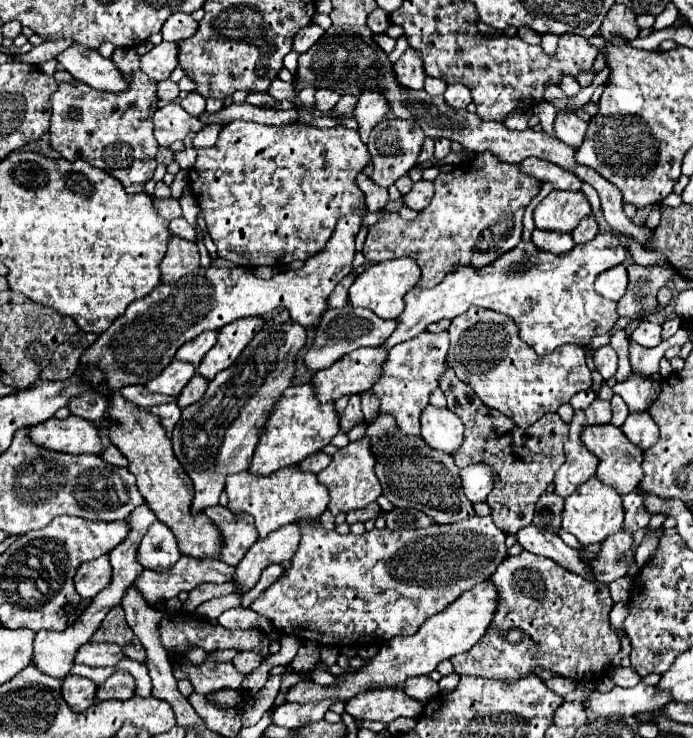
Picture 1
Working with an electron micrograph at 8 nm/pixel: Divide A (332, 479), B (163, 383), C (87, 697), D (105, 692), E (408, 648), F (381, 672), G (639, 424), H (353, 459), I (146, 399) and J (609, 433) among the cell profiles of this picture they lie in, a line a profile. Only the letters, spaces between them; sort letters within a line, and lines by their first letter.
A H
B
C
D
E F
G
I
J

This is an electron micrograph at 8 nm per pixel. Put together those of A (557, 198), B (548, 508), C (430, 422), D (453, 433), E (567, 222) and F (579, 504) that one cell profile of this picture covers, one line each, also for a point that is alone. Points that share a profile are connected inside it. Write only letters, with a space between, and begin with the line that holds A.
A E
B
C D
F

